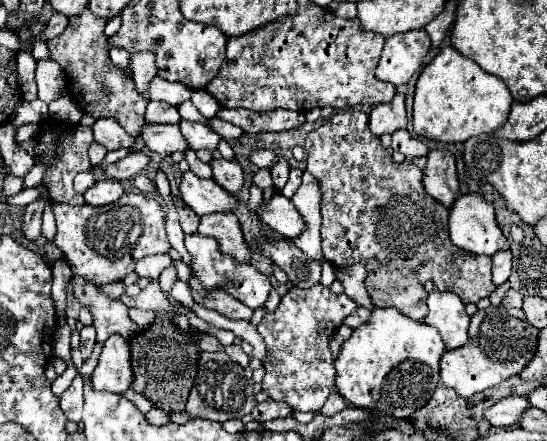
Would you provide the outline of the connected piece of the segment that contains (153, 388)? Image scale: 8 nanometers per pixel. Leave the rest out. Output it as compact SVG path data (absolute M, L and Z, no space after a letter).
M163 314L161 322L155 322L147 330L143 330L131 342L131 348L133 348L133 374L135 374L131 390L151 400L155 408L161 408L165 412L183 412L189 390L197 374L199 348L191 344L187 334L179 332L173 326L171 314Z

